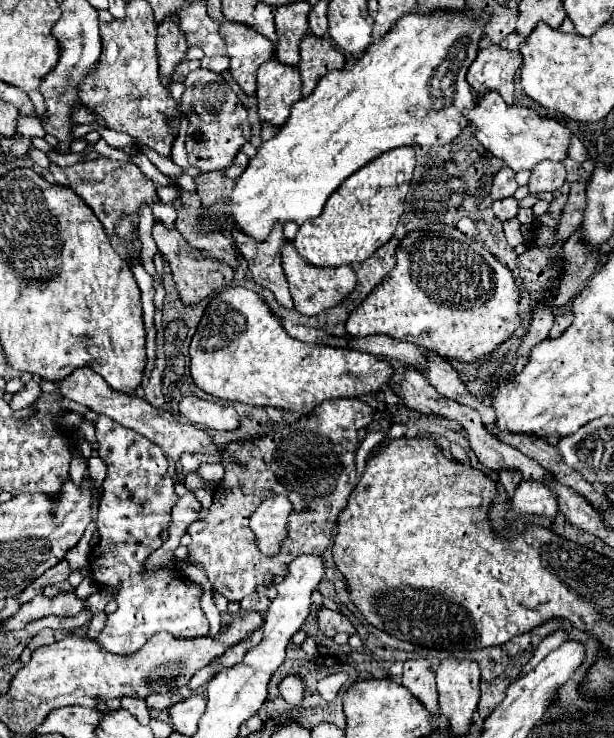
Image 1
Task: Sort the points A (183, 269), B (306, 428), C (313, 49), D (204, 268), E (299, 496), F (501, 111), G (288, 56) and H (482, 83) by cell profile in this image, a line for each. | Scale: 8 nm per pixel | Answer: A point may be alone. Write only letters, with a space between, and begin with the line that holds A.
A D
B E
C
F
G
H

